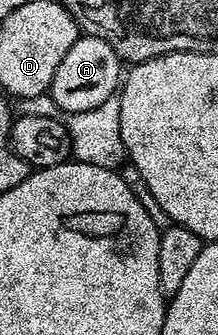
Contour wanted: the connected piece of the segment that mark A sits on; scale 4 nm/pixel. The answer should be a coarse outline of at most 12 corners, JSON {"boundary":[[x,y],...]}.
{"boundary":[[82,33],[56,68],[48,94],[67,116],[119,90],[123,60]]}

